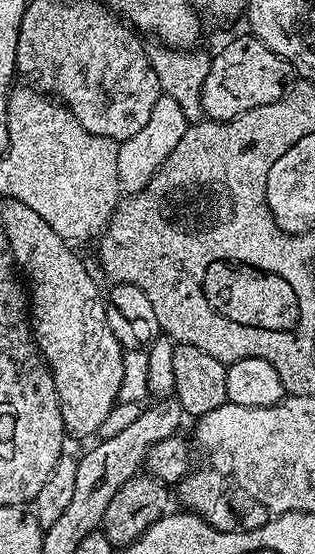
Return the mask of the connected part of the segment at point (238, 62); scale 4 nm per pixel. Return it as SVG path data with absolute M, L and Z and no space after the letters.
M253 34L245 35L228 41L218 53L213 53L202 94L203 110L209 119L231 120L256 106L268 106L268 102L276 102L286 93L291 64L268 50Z

